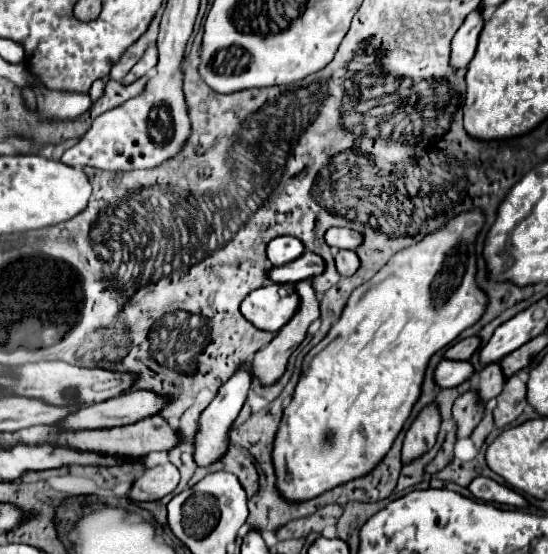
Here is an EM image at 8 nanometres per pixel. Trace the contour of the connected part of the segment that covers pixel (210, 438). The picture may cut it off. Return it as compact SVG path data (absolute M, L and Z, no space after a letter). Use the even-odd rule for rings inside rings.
M241 365L235 375L219 389L217 397L211 401L211 405L201 413L201 425L199 425L199 433L197 433L197 441L195 441L195 463L199 467L207 467L211 463L215 463L217 459L223 457L223 453L227 451L227 439L229 439L229 427L235 421L235 417L239 415L245 399L247 399L247 391L253 383L251 377L251 367L249 365Z

